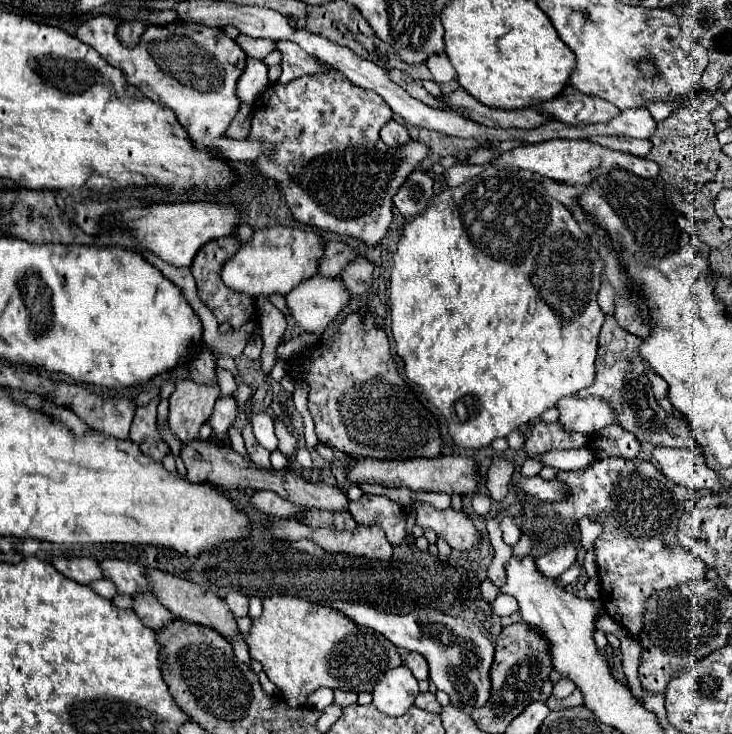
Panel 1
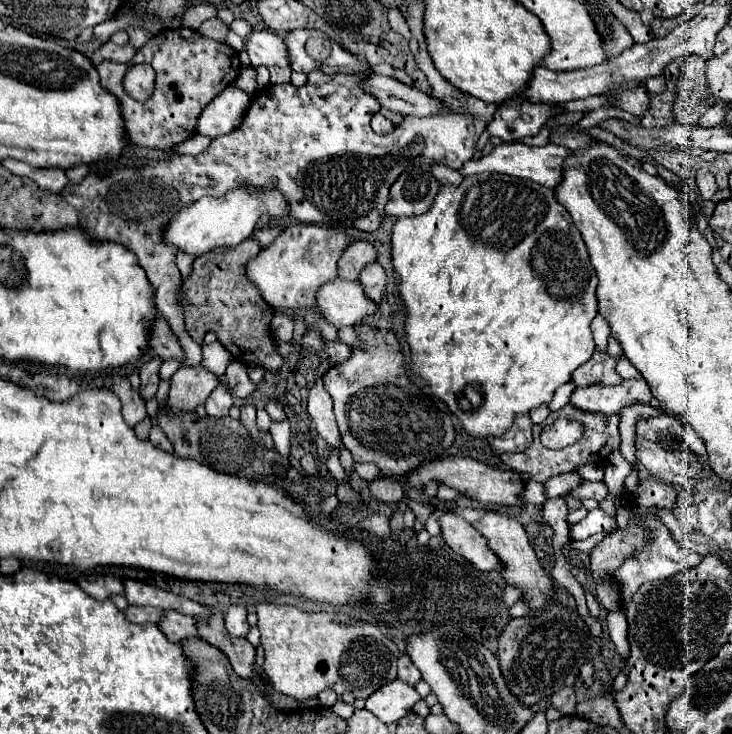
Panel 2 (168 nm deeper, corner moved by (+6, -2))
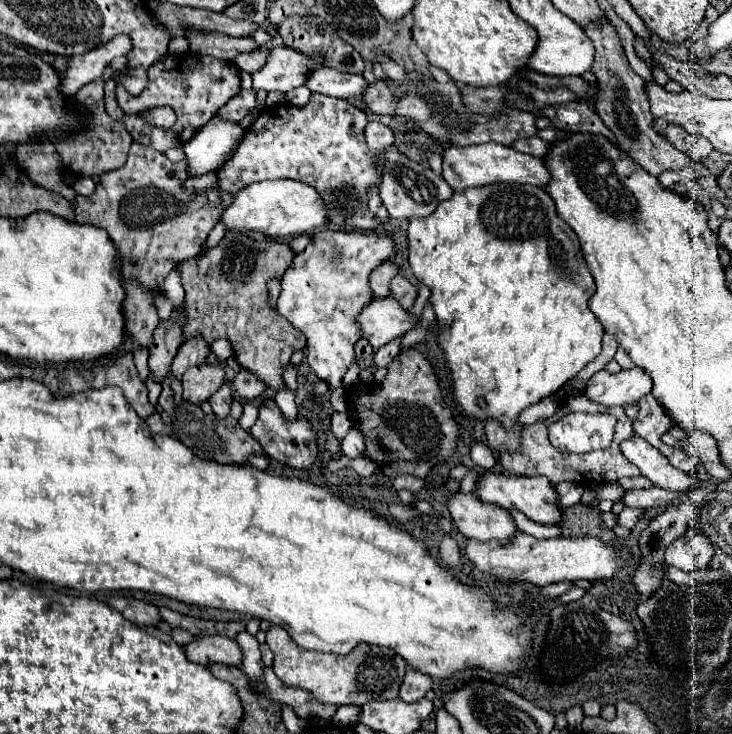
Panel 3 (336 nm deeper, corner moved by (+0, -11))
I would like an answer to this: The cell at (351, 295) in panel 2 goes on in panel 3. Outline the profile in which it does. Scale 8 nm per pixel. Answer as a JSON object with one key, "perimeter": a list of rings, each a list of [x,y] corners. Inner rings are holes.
{"perimeter":[[[374,297],[360,311],[356,323],[362,331],[362,337],[368,339],[372,347],[382,347],[390,339],[408,333],[416,325],[416,319],[408,311],[398,307],[394,299]]]}

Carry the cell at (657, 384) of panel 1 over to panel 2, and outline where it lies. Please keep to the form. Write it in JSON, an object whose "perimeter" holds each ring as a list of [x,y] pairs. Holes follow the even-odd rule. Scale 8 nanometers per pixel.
{"perimeter":[[[622,356],[616,364],[616,372],[622,376],[622,378],[638,378],[640,372],[630,364],[630,360],[626,356]]]}

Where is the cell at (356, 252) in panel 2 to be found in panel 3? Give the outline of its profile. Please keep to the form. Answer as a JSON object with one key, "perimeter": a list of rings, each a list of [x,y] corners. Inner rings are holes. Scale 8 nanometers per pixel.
{"perimeter":[[[392,261],[380,263],[380,265],[370,273],[370,279],[368,279],[372,295],[374,295],[374,297],[388,297],[388,295],[390,295],[388,283],[390,283],[390,279],[392,279],[396,273],[398,273],[398,269],[396,269],[396,265],[394,265]]]}

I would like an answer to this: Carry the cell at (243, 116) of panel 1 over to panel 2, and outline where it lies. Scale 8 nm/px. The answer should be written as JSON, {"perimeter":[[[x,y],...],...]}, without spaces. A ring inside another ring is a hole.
{"perimeter":[[[194,134],[192,138],[188,138],[188,142],[176,146],[178,154],[200,154],[206,150],[206,146],[210,144],[210,138],[202,136],[202,134]]]}

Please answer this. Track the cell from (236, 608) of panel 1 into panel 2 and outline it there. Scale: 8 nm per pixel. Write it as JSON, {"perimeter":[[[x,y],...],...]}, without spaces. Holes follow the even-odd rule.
{"perimeter":[[[230,606],[228,612],[224,614],[224,620],[226,620],[228,634],[238,636],[238,638],[246,638],[250,626],[246,622],[246,608],[244,606]]]}

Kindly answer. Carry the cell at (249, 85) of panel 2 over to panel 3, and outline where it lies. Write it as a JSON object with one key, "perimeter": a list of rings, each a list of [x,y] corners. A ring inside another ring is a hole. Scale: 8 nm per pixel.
{"perimeter":[[[242,89],[236,97],[232,97],[224,107],[218,109],[218,115],[226,115],[226,119],[244,119],[256,107],[254,89]]]}

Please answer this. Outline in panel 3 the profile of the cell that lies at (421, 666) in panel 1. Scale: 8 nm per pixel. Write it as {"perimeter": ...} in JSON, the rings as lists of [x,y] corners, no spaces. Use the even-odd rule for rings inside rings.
{"perimeter":[[[406,671],[404,683],[400,687],[400,699],[412,703],[422,699],[430,689],[432,689],[432,679],[428,675],[418,671]]]}

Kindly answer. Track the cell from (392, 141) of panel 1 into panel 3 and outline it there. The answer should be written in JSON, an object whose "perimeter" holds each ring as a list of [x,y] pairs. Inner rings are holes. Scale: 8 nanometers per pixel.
{"perimeter":[[[370,121],[366,125],[366,139],[368,139],[370,147],[382,149],[394,141],[394,133],[386,125],[382,125],[380,121]]]}

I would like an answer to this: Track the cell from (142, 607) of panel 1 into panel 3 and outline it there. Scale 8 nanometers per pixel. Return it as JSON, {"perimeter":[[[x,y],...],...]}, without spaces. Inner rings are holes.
{"perimeter":[[[194,637],[194,641],[184,645],[184,653],[190,661],[206,663],[232,663],[240,665],[242,653],[234,639],[226,637]]]}

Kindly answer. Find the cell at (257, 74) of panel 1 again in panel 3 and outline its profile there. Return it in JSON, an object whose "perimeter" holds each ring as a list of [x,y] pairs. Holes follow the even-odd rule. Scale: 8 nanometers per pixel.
{"perimeter":[[[214,115],[204,127],[194,133],[194,139],[186,143],[184,153],[190,163],[190,175],[204,175],[208,171],[216,171],[230,159],[246,129],[236,123],[228,121],[220,115]]]}

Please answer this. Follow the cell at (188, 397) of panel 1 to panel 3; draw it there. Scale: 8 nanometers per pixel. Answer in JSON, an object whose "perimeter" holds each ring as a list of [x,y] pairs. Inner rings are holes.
{"perimeter":[[[198,365],[190,367],[182,375],[182,397],[186,397],[188,403],[202,405],[208,401],[224,383],[224,369],[220,365]]]}

